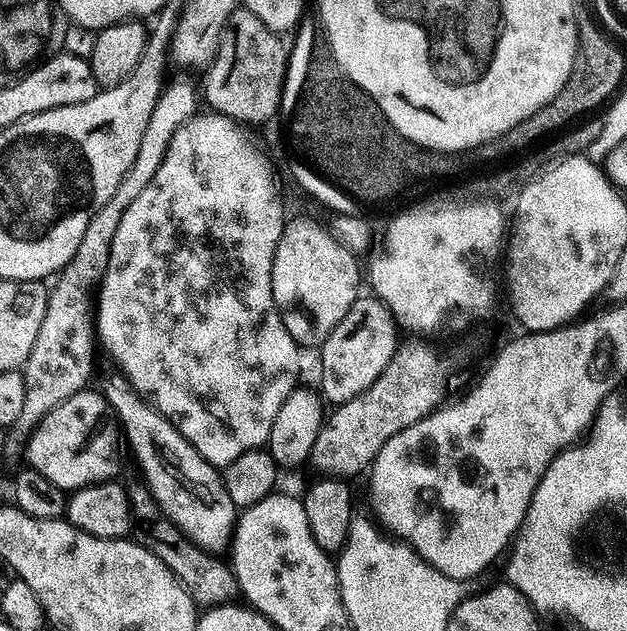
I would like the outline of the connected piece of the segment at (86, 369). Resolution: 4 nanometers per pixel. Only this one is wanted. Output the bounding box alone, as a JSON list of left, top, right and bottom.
[17,78,200,431]

